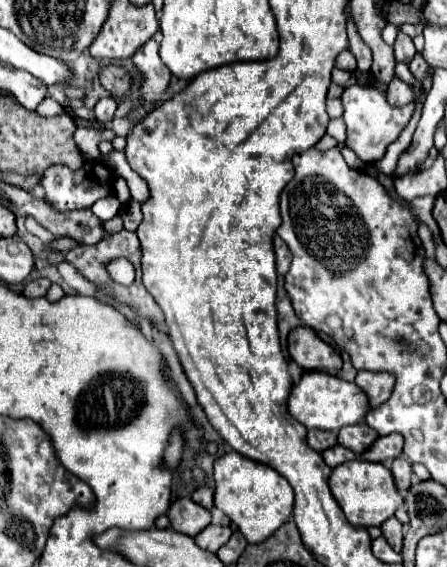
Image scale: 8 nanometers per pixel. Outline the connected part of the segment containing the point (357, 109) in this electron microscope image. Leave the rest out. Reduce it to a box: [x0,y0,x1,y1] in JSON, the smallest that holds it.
[342,83,414,163]

